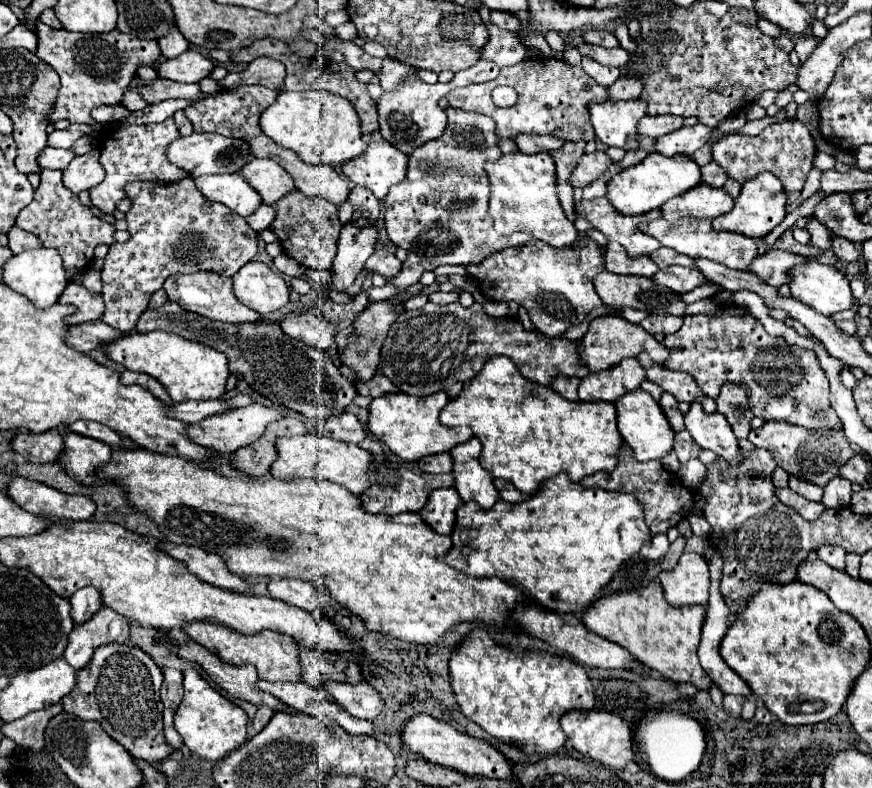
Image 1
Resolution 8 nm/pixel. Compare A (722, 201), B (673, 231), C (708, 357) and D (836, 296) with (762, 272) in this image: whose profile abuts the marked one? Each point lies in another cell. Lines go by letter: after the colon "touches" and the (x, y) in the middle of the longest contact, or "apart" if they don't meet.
A: apart
B: touches (751, 261)
C: apart
D: touches (791, 268)

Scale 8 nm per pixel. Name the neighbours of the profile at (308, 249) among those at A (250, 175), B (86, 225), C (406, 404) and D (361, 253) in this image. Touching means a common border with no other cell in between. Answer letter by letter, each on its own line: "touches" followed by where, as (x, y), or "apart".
A: touches (282, 196)
B: apart
C: apart
D: touches (336, 248)

